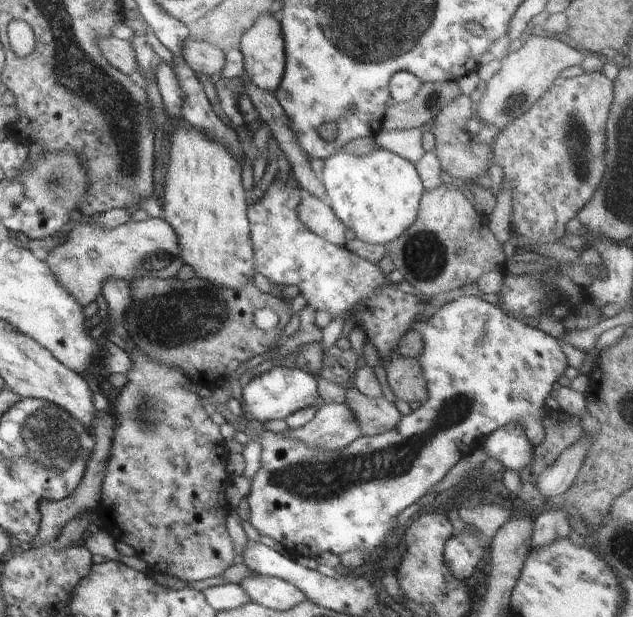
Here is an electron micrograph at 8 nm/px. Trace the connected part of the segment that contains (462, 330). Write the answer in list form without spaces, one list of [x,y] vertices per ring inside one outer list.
[[[461,296],[451,302],[446,303],[442,308],[436,310],[434,315],[429,317],[423,324],[420,325],[423,349],[416,357],[418,359],[425,380],[427,381],[427,392],[429,397],[426,401],[420,404],[419,409],[410,412],[408,415],[402,416],[399,422],[391,429],[381,434],[376,434],[374,437],[360,436],[355,439],[350,445],[338,450],[315,450],[310,449],[307,445],[297,442],[292,438],[287,438],[279,434],[275,434],[269,430],[265,430],[262,434],[256,433],[253,430],[245,430],[246,434],[252,439],[261,443],[262,455],[261,466],[253,475],[250,493],[246,496],[248,501],[248,519],[252,527],[258,531],[259,535],[264,537],[272,537],[274,541],[278,541],[280,545],[290,552],[293,556],[318,557],[320,553],[330,551],[334,555],[342,555],[347,551],[357,550],[362,555],[374,553],[378,547],[382,547],[382,541],[390,535],[388,531],[394,529],[397,517],[415,502],[424,496],[436,483],[438,483],[445,475],[467,454],[472,452],[468,443],[474,439],[481,439],[491,434],[495,429],[506,425],[506,423],[515,421],[523,425],[525,434],[530,440],[532,446],[540,445],[542,438],[545,436],[543,428],[543,417],[547,411],[544,399],[548,395],[552,395],[557,388],[558,378],[564,374],[564,370],[568,366],[565,356],[558,346],[555,337],[529,326],[521,322],[519,319],[506,315],[496,303],[490,303],[478,296]]]

